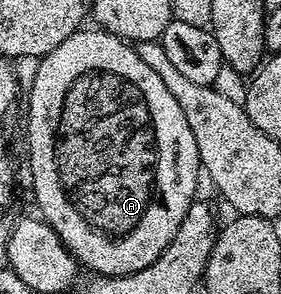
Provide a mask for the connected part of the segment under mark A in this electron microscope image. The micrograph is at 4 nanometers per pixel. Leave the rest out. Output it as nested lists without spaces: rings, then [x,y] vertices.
[[[95,30],[76,32],[62,46],[50,50],[50,54],[39,57],[37,74],[30,85],[32,94],[28,98],[28,168],[32,171],[32,192],[36,195],[36,204],[40,207],[39,215],[51,226],[58,238],[62,238],[64,247],[75,258],[77,265],[89,268],[89,273],[98,276],[129,276],[138,270],[146,270],[170,246],[174,234],[178,234],[178,226],[182,226],[182,218],[186,218],[186,210],[197,199],[196,183],[202,180],[200,155],[194,142],[194,134],[190,134],[190,122],[186,122],[186,114],[182,114],[182,106],[174,102],[174,94],[166,90],[162,78],[142,62],[142,58],[131,43],[125,42],[109,32]]]

